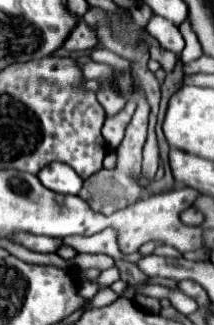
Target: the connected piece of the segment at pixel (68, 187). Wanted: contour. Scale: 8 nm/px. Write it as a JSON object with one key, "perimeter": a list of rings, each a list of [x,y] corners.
{"perimeter":[[[63,162],[47,164],[47,168],[39,170],[37,178],[45,188],[61,194],[77,194],[83,184],[83,180],[73,172],[73,168]]]}

